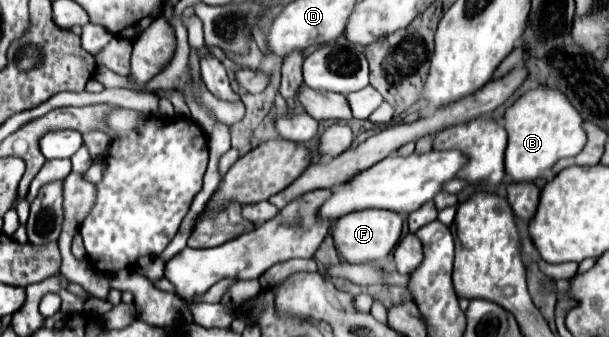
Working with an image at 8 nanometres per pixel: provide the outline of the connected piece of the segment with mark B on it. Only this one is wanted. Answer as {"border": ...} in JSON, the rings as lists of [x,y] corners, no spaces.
{"border":[[[528,90],[506,112],[504,128],[508,132],[506,174],[514,182],[534,182],[544,170],[550,170],[560,158],[576,156],[586,144],[582,116],[560,90]]]}

